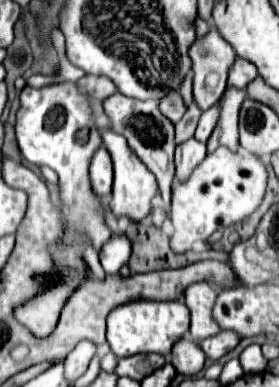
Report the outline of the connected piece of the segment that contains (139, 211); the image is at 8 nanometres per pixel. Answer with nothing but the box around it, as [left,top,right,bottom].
[102,129,158,221]

